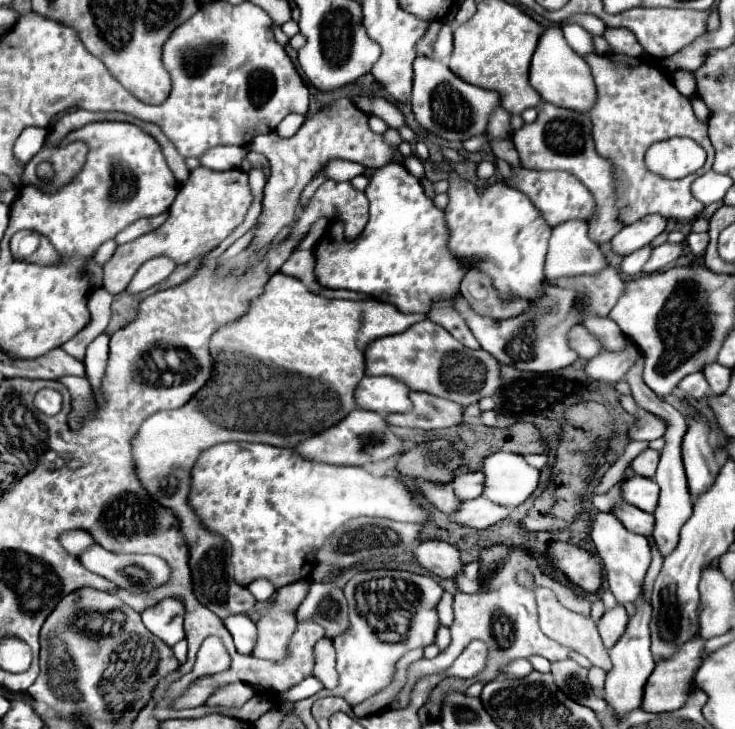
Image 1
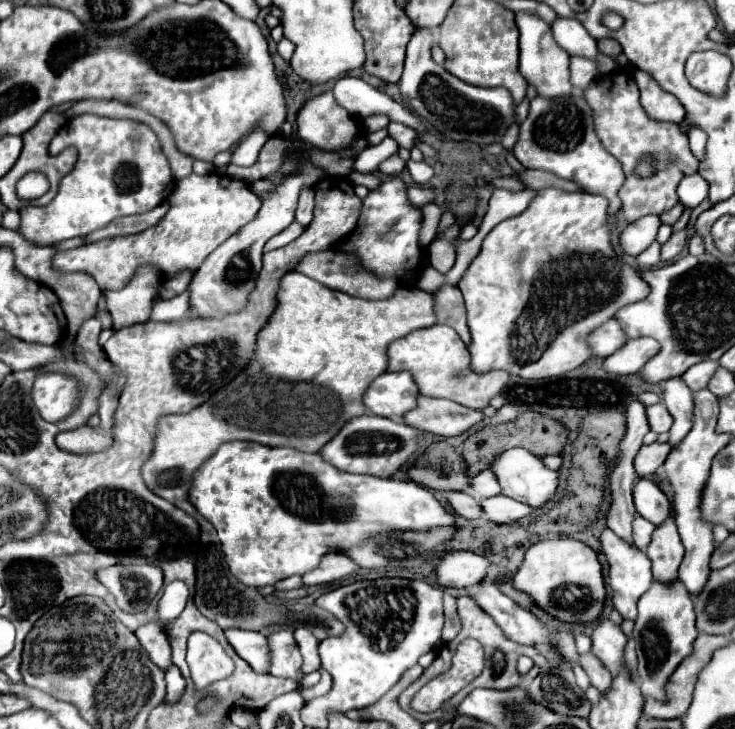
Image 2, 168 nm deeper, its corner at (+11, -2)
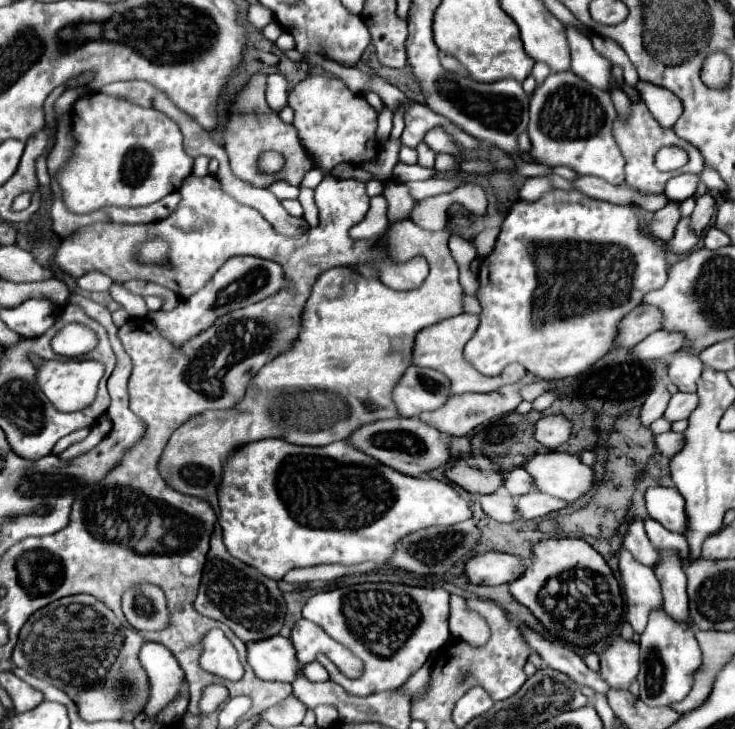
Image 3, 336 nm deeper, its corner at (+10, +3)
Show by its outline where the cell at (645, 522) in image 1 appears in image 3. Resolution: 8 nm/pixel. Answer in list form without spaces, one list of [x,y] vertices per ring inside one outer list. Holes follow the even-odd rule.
[[[651,517],[645,519],[645,531],[647,531],[647,537],[649,541],[659,547],[659,549],[679,549],[681,557],[687,559],[689,555],[689,547],[687,547],[687,541],[681,533],[671,533],[667,529],[663,529],[657,521],[653,521]]]

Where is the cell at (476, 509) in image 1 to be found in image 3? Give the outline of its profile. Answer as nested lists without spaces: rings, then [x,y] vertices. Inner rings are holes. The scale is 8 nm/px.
[[[525,493],[521,497],[515,499],[515,505],[517,505],[517,511],[523,519],[539,519],[539,517],[545,517],[553,511],[559,511],[563,507],[567,507],[569,503],[567,501],[561,501],[561,499],[555,499],[555,497],[549,497],[549,495],[543,495],[543,493]]]

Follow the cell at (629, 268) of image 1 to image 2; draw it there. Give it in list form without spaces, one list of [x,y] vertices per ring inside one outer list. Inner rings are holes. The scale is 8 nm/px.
[[[654,242],[648,250],[644,250],[638,256],[638,264],[640,266],[658,266],[658,264],[662,264],[662,260],[660,260],[660,248],[662,248],[662,244]]]

